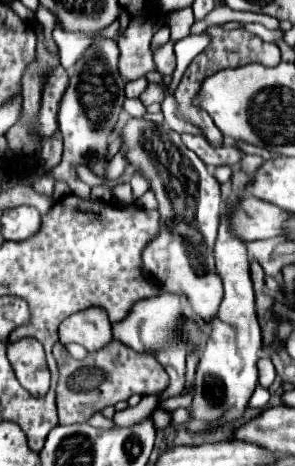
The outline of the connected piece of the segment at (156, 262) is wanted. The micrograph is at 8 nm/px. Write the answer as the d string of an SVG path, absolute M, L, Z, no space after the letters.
M130 117L120 129L120 137L122 137L122 147L126 151L124 157L128 165L132 165L150 181L150 191L154 191L156 195L158 213L162 217L158 237L154 237L154 241L150 241L150 245L142 253L144 269L162 285L162 289L166 289L168 293L186 297L186 303L190 305L190 309L210 323L214 313L218 313L218 305L222 301L222 279L218 279L216 265L214 265L214 241L216 241L220 211L222 211L220 183L214 179L214 175L206 171L206 165L196 157L196 153L182 145L180 135L168 129L166 125L156 125L146 117Z

